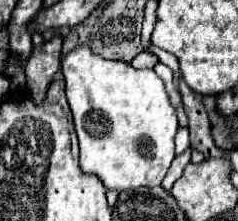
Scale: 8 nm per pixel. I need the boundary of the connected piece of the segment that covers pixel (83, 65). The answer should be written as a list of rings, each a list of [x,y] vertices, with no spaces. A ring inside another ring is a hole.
[[[77,47],[61,61],[61,73],[67,85],[67,101],[75,119],[75,131],[79,137],[79,165],[83,173],[95,175],[105,189],[135,191],[139,187],[161,185],[173,157],[175,157],[175,133],[177,115],[169,103],[163,81],[153,69],[135,69],[123,61],[107,61],[91,53],[89,47]]]

